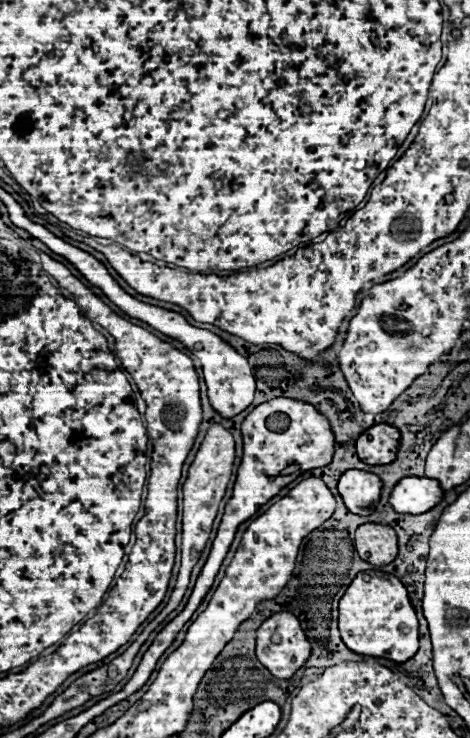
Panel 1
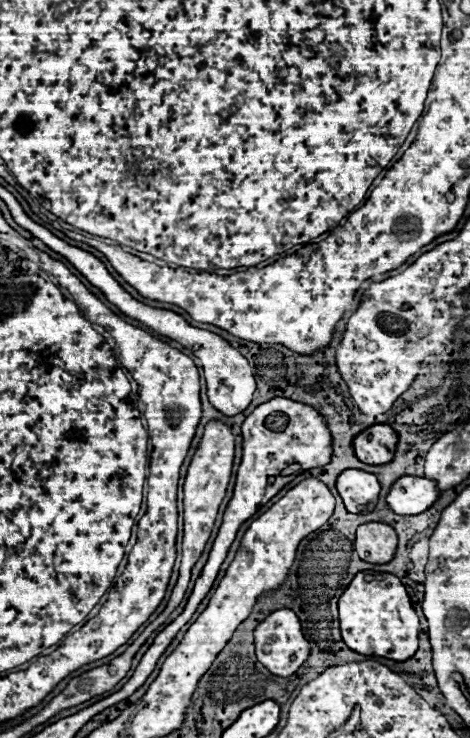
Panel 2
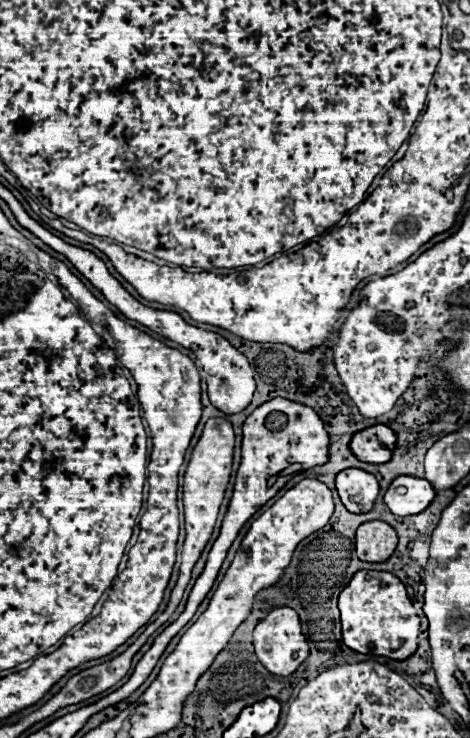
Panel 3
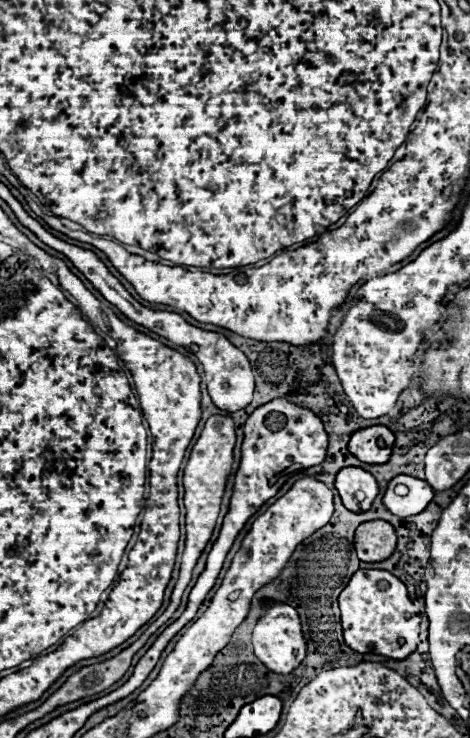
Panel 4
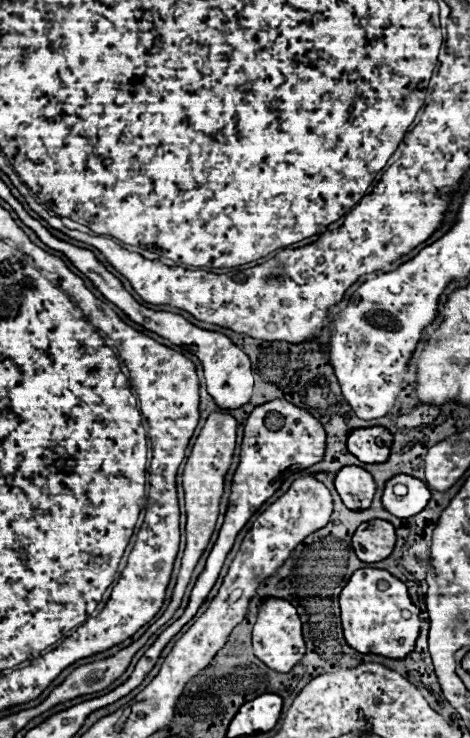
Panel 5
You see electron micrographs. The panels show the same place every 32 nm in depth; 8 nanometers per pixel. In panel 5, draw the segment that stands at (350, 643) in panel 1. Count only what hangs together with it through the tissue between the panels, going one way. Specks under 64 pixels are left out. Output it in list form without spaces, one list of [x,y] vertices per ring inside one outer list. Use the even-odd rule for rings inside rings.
[[[378,568],[356,570],[340,594],[340,610],[344,638],[354,650],[394,660],[402,660],[414,650],[420,632],[420,610],[412,604],[406,586],[390,572]]]

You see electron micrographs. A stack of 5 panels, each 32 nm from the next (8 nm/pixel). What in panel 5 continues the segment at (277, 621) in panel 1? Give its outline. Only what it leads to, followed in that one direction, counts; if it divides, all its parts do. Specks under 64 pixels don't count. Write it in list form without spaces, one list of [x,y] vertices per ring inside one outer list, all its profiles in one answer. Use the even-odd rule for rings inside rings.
[[[268,598],[260,606],[260,614],[252,632],[252,646],[254,646],[254,654],[268,668],[276,672],[290,672],[306,652],[304,638],[302,638],[302,622],[300,622],[300,616],[296,614],[296,608],[286,600]]]

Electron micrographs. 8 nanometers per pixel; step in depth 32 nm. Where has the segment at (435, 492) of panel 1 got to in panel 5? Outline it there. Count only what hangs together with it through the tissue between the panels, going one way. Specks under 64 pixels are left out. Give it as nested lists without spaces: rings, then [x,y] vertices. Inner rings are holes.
[[[398,474],[386,482],[386,488],[382,494],[382,504],[390,514],[394,514],[398,518],[410,518],[426,508],[430,496],[432,496],[432,492],[426,482],[422,482],[414,476],[408,476],[408,474]],[[398,484],[406,486],[404,496],[394,494],[394,486],[398,486]]]

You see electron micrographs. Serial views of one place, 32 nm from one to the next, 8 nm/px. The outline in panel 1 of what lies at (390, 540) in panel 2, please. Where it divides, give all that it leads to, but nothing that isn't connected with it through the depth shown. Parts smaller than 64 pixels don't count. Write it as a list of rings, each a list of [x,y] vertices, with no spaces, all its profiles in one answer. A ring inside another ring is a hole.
[[[362,524],[356,530],[354,546],[360,558],[374,566],[390,564],[398,552],[396,532],[384,524]]]

